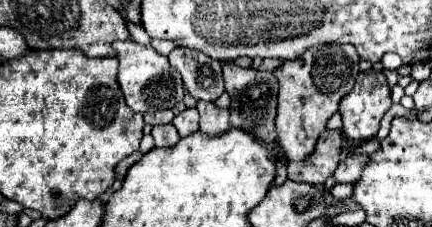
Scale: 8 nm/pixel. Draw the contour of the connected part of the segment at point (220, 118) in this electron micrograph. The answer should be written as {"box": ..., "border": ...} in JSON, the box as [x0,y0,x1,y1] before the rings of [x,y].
{"box":[196,101,230,137],"border":[[[198,101],[196,109],[200,113],[202,133],[218,137],[218,135],[224,135],[230,129],[230,125],[228,125],[230,111],[228,109],[218,109],[214,103],[202,103],[202,101]]]}

